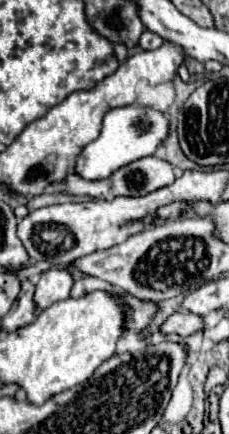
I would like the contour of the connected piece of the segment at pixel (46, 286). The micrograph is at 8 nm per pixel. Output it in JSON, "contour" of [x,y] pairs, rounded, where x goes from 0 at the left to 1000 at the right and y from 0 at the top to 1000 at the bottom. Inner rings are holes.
{"contour":[[[223,618],[179,631],[153,668],[153,700],[170,710],[214,710],[223,700],[301,687],[319,636],[293,618]]]}

